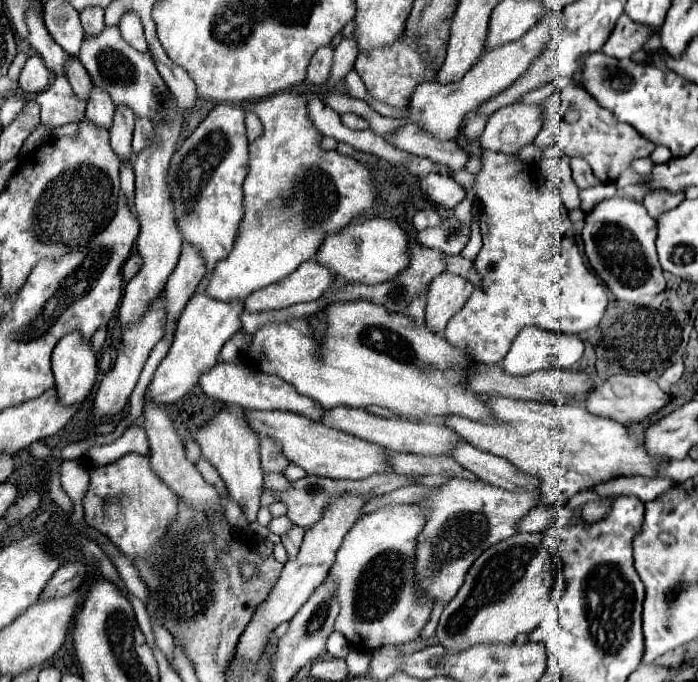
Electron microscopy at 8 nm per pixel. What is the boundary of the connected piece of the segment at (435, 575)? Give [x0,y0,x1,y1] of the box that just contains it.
[415,478,539,604]

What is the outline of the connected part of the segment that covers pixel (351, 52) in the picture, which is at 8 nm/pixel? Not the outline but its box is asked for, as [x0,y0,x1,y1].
[331,36,357,82]

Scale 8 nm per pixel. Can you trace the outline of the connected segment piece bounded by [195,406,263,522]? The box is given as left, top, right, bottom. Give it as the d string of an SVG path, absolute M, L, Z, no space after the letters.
M229 406L221 410L211 422L207 422L195 436L203 450L203 458L213 464L227 488L227 498L237 502L247 516L247 522L257 520L257 510L261 506L263 492L263 472L259 468L259 436L247 426L243 418L243 408Z

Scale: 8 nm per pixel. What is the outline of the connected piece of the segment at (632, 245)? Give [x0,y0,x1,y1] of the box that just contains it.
[583,196,665,302]

